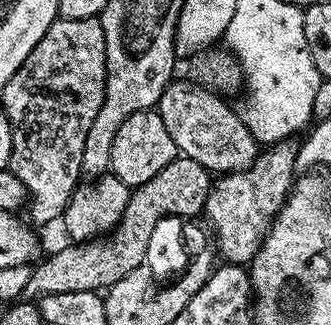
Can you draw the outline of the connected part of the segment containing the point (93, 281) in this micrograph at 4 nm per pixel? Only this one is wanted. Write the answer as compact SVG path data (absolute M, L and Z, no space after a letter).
M179 155L172 162L168 162L168 166L164 166L164 170L156 174L156 178L148 178L148 182L131 191L130 201L120 222L105 238L70 242L67 243L67 248L52 253L47 260L39 259L33 265L28 286L24 286L22 296L27 301L34 302L48 294L62 294L72 290L92 292L110 288L112 284L119 282L126 274L146 262L148 240L162 218L201 217L211 187L212 173L200 166L200 162Z

